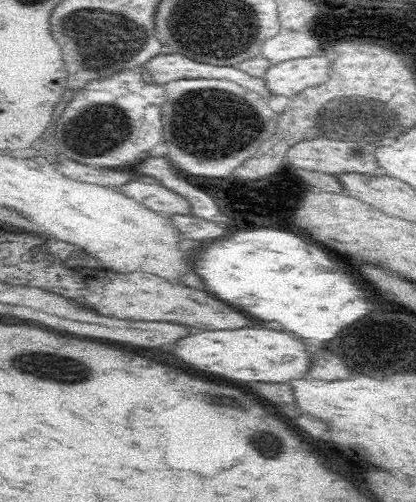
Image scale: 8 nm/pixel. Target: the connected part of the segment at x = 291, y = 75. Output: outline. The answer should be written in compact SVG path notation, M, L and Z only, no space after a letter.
M319 55L270 63L262 73L264 89L279 103L306 87L321 83L327 73L327 61Z

